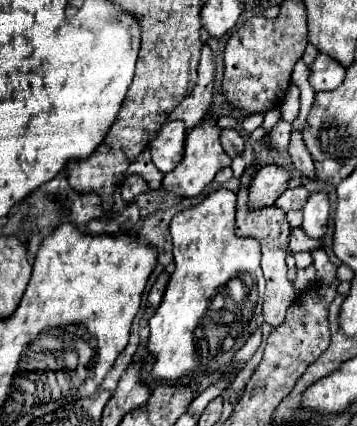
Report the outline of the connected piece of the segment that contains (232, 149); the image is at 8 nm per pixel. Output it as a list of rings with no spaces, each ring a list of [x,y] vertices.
[[[225,128],[223,132],[221,132],[221,146],[223,146],[223,150],[231,156],[231,158],[235,158],[235,156],[239,156],[241,152],[243,152],[243,138],[237,134],[237,130],[233,130],[233,128]]]

